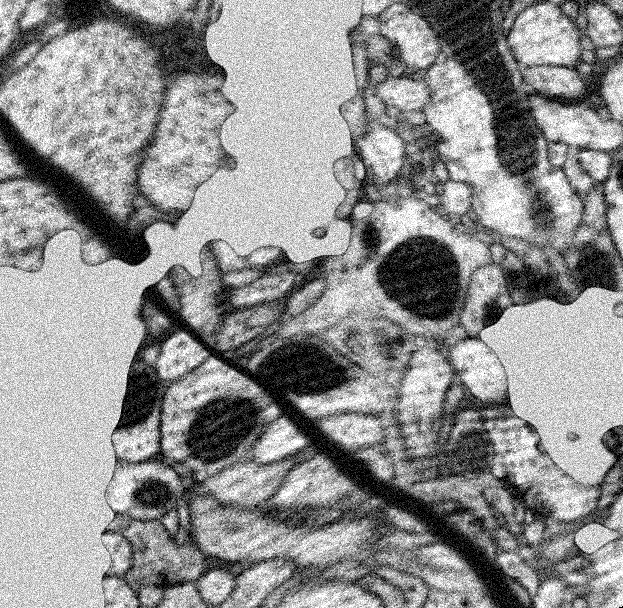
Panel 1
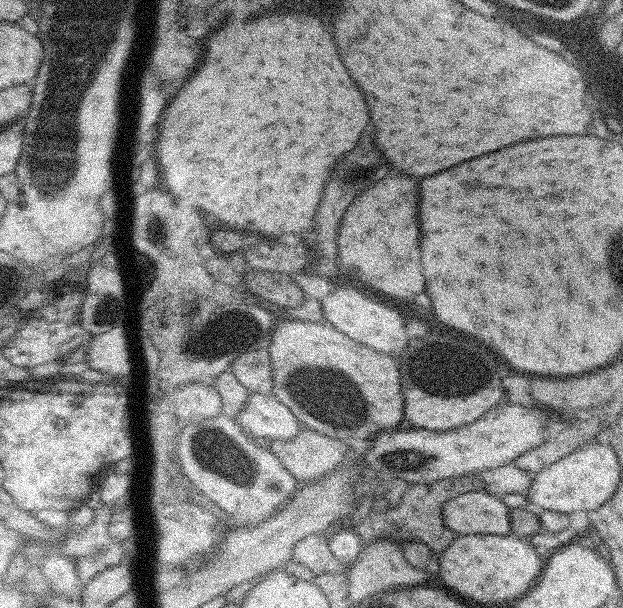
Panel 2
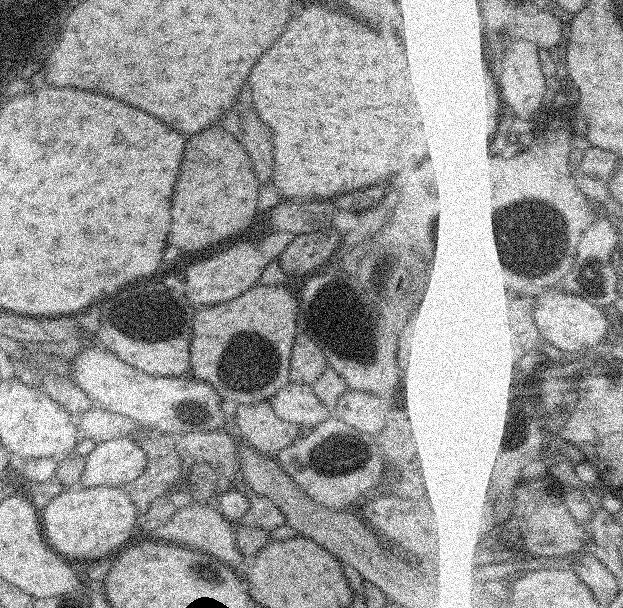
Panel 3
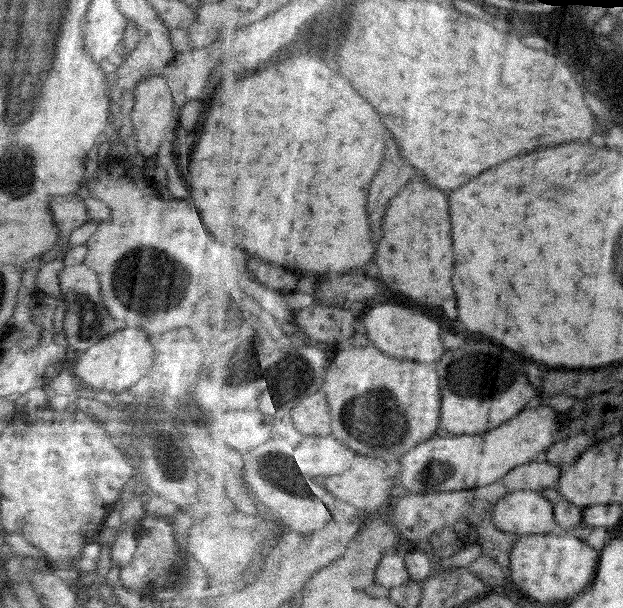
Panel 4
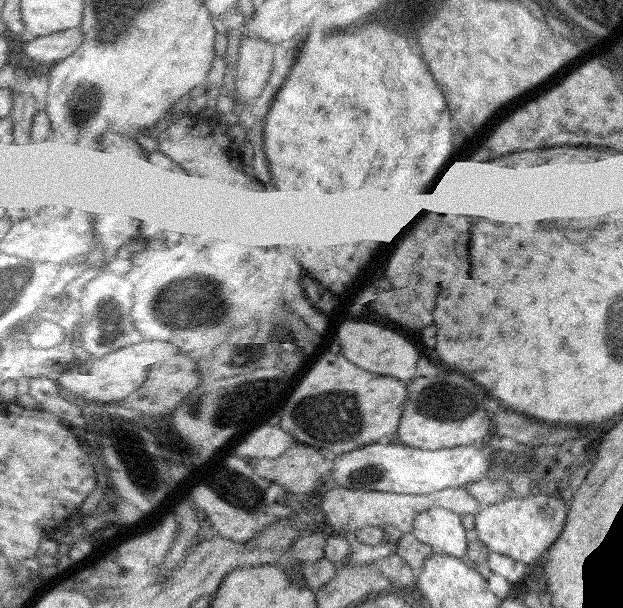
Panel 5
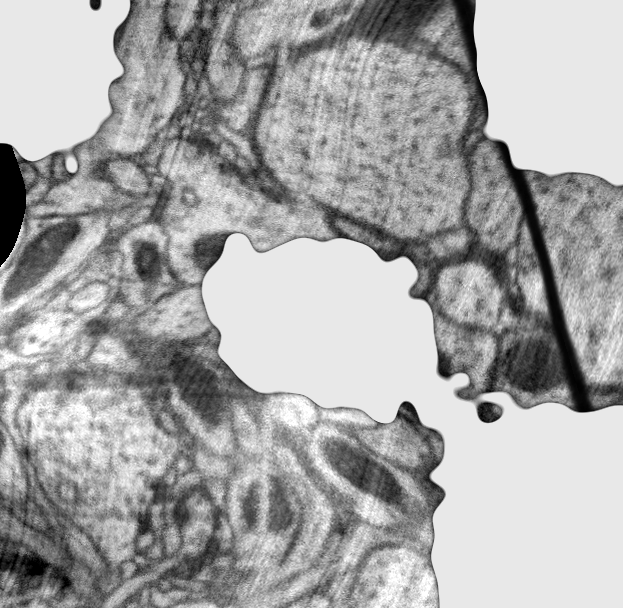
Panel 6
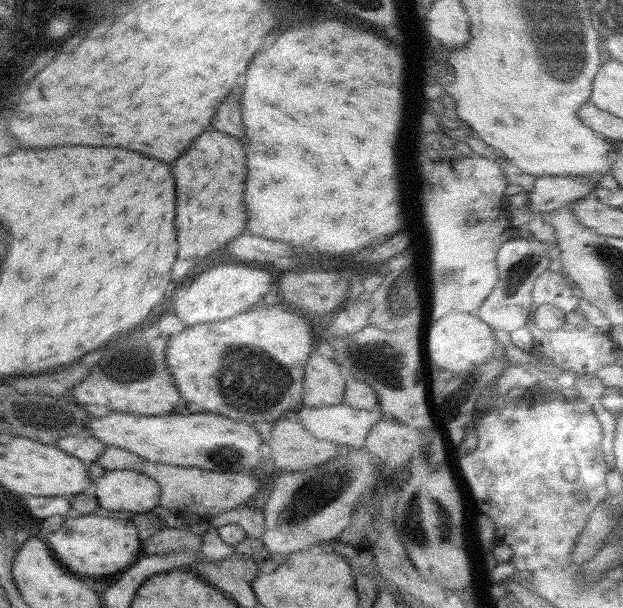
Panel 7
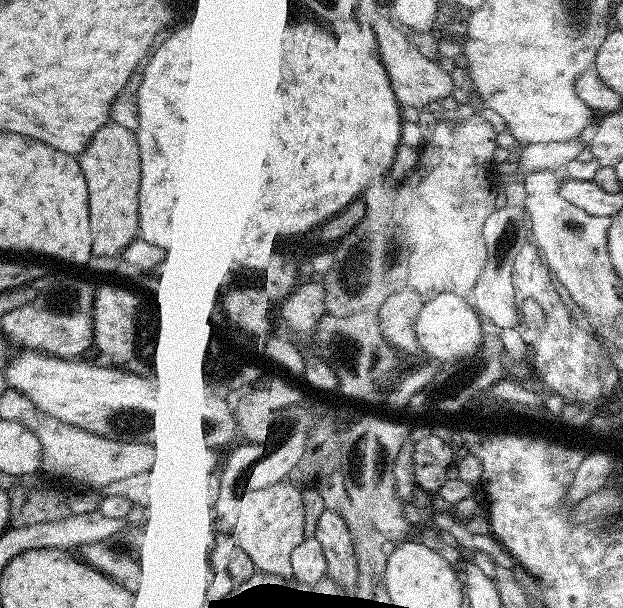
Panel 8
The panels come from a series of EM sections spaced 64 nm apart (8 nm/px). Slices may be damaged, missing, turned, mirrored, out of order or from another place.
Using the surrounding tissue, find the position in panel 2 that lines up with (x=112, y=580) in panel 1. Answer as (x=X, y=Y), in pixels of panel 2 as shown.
(x=471, y=538)

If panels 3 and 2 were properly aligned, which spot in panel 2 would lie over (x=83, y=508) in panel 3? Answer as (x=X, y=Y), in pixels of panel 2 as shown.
(x=499, y=554)

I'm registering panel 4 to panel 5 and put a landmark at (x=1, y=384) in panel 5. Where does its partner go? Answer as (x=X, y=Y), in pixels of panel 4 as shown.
(x=27, y=391)

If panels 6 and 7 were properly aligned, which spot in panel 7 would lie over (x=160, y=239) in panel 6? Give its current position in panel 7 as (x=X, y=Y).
(x=504, y=261)

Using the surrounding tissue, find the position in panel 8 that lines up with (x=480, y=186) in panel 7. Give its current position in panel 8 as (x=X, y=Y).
(x=474, y=151)

